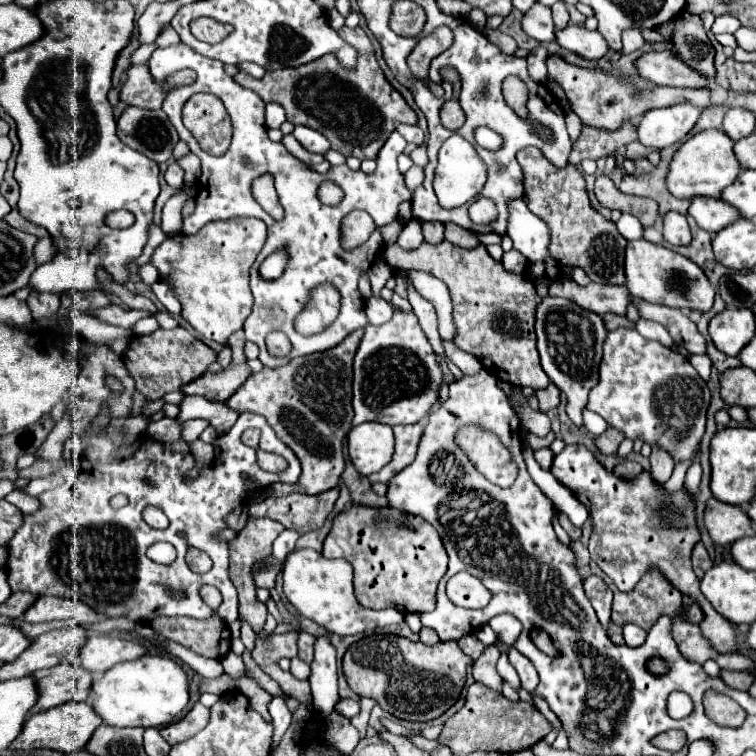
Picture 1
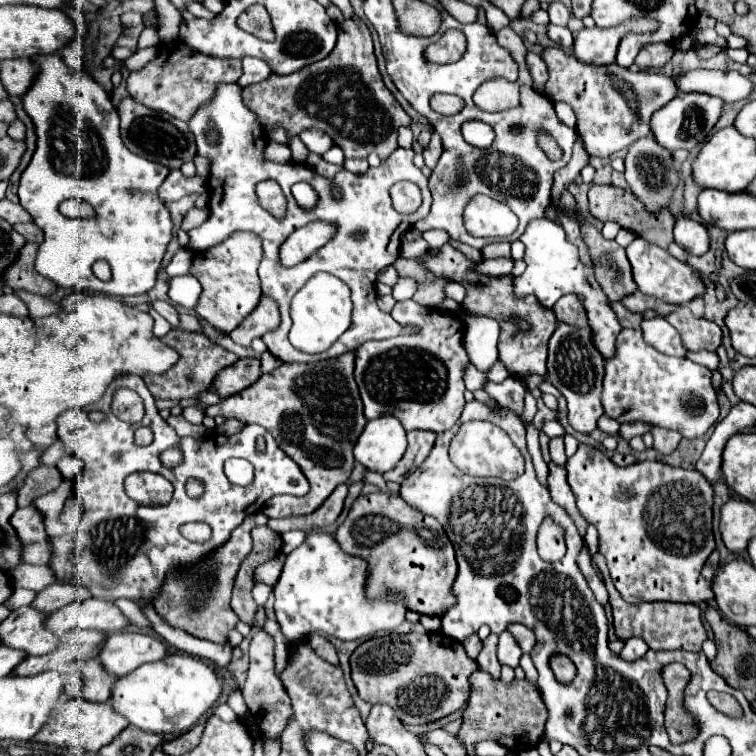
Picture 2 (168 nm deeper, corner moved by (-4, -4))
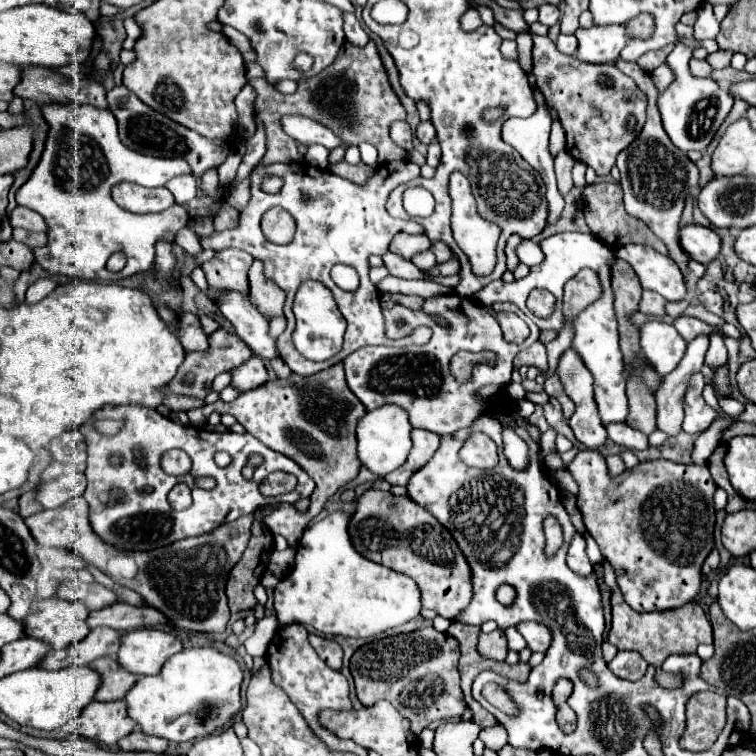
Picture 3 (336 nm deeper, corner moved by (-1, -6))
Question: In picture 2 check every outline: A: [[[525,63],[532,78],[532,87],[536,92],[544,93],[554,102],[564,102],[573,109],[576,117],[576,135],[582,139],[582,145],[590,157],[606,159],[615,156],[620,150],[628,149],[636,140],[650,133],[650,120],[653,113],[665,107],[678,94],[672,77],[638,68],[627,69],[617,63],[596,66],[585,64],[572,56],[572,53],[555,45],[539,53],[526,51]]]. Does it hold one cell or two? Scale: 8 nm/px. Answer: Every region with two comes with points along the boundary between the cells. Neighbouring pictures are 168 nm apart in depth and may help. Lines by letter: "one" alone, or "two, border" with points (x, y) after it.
A: two, border (540, 54), (539, 57), (547, 68), (544, 92)

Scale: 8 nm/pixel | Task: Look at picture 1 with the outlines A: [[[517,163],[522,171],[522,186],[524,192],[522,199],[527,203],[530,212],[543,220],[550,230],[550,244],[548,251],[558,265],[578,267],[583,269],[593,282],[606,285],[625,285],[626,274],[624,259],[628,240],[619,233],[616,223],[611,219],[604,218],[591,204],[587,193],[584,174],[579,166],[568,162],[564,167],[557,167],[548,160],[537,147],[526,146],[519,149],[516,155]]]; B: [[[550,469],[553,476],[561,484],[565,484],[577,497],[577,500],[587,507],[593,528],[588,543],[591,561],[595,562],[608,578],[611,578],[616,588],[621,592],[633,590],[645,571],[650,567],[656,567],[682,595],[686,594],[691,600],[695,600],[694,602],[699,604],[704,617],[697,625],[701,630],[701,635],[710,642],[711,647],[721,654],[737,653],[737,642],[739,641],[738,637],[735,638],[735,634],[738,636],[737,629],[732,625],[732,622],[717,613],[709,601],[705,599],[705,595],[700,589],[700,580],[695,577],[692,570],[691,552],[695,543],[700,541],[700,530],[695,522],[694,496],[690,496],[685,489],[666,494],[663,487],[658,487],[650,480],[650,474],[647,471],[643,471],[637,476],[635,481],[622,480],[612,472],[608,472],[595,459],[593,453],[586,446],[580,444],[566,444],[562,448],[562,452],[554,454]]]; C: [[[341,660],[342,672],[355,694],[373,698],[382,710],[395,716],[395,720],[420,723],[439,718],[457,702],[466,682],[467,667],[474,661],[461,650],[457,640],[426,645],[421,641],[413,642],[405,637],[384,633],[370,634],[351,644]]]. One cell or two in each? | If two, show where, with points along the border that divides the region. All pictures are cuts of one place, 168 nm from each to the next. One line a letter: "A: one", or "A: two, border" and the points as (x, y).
A: one
B: one
C: one

